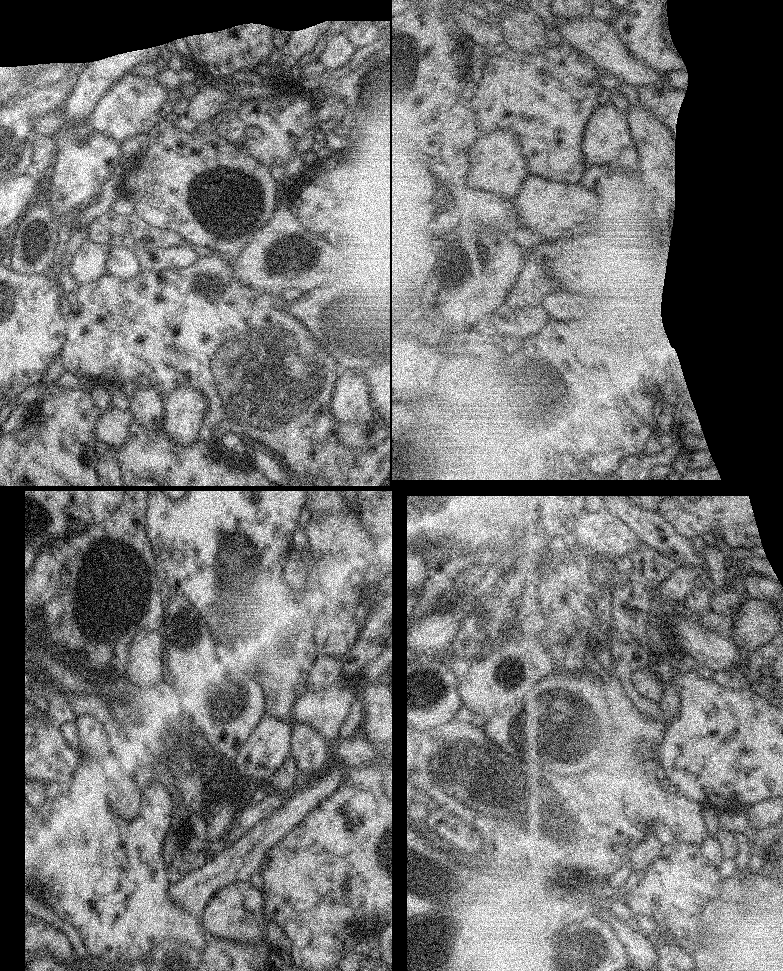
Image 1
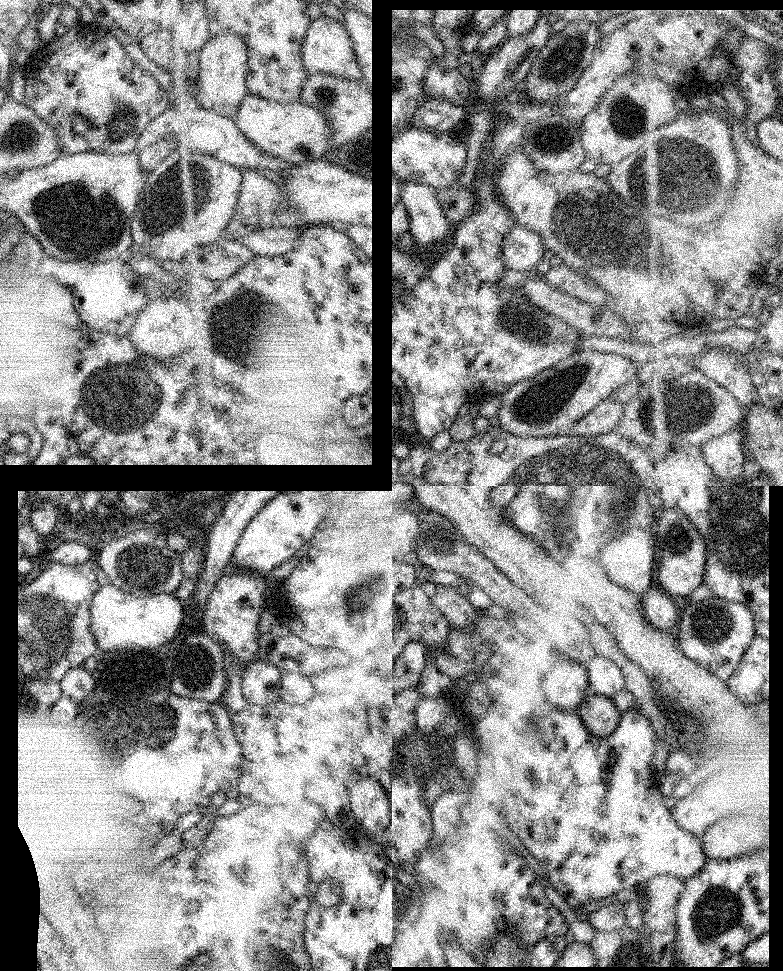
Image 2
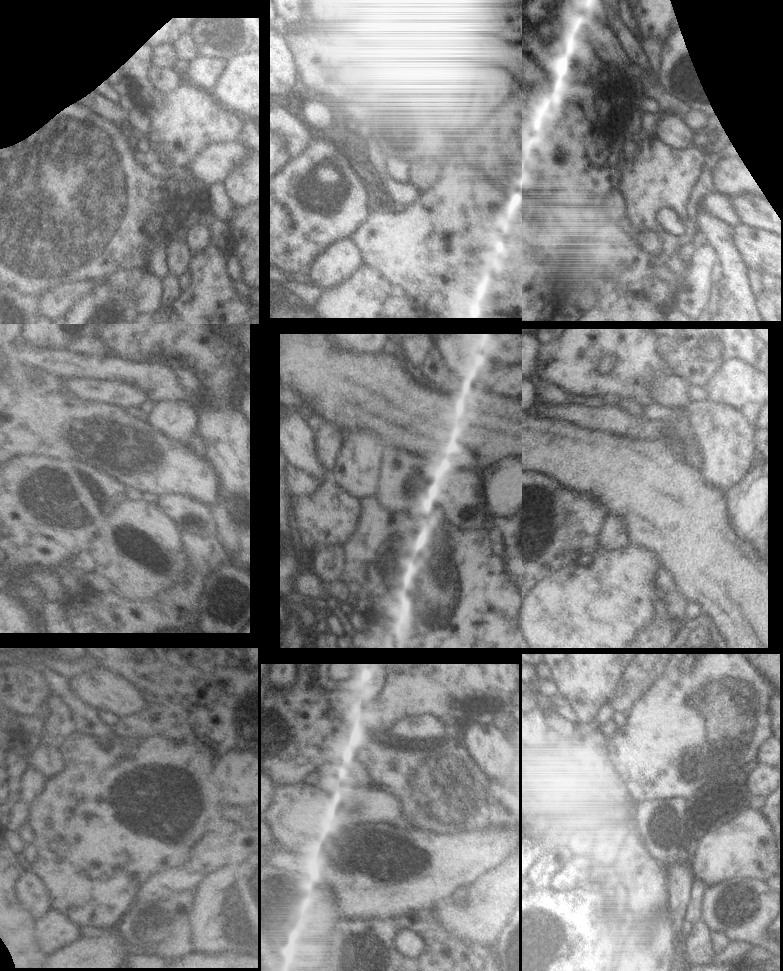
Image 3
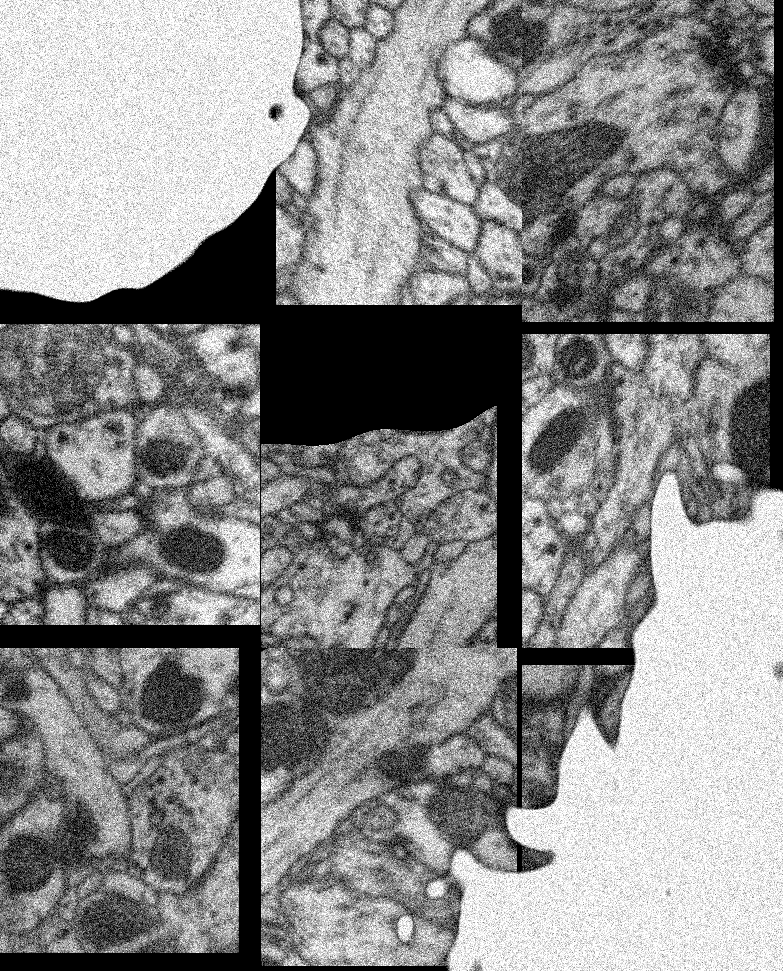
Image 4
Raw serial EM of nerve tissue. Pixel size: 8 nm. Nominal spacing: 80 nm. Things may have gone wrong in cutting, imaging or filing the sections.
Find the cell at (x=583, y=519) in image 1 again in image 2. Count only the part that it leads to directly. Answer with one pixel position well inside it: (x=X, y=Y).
(x=288, y=457)

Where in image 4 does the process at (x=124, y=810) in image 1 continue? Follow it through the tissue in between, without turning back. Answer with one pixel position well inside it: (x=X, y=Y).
(x=333, y=38)

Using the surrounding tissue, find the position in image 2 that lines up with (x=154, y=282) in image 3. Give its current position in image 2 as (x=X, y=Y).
(x=488, y=417)

